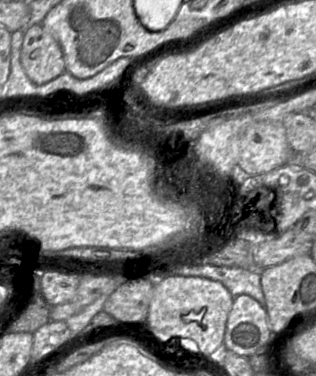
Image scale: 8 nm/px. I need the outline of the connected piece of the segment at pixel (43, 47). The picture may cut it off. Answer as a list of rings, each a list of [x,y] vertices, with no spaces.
[[[41,24],[25,31],[20,59],[26,76],[36,85],[46,84],[65,72],[59,44]]]

